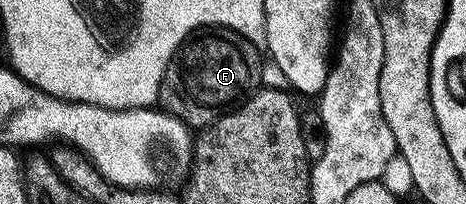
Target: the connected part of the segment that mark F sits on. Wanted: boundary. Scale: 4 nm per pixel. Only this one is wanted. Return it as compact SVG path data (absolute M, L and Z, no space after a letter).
M227 27L196 31L181 44L167 67L161 81L159 103L166 114L192 129L212 127L226 115L239 110L260 90L264 66L265 59L260 48L254 47L243 35Z

